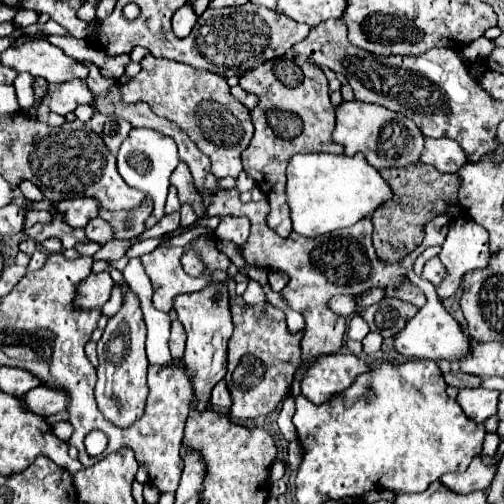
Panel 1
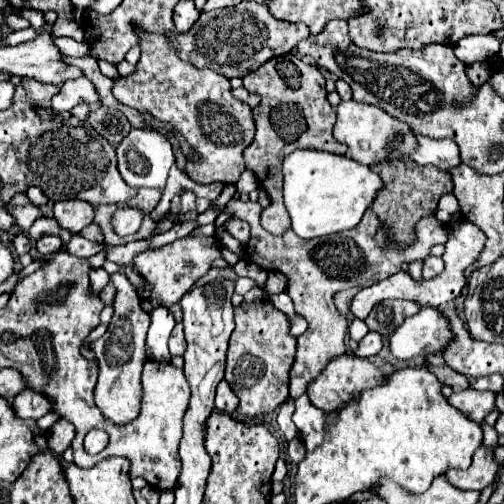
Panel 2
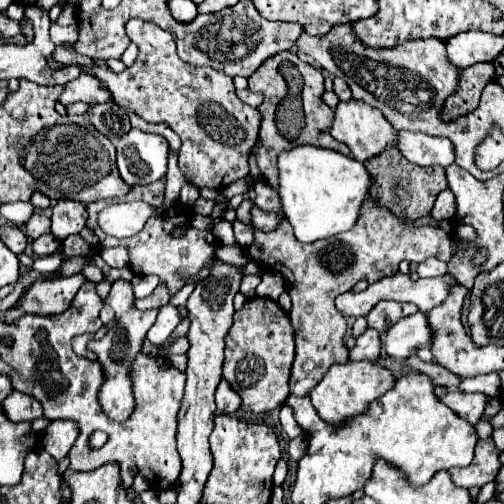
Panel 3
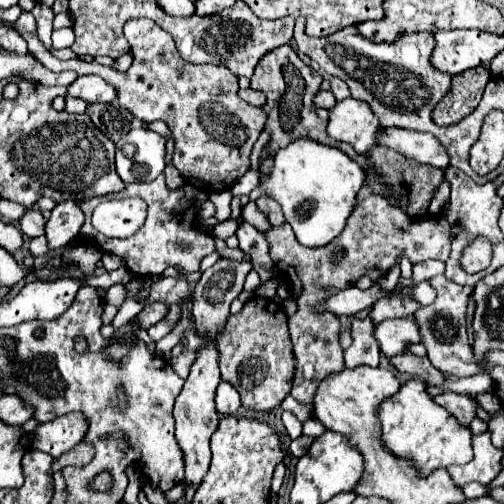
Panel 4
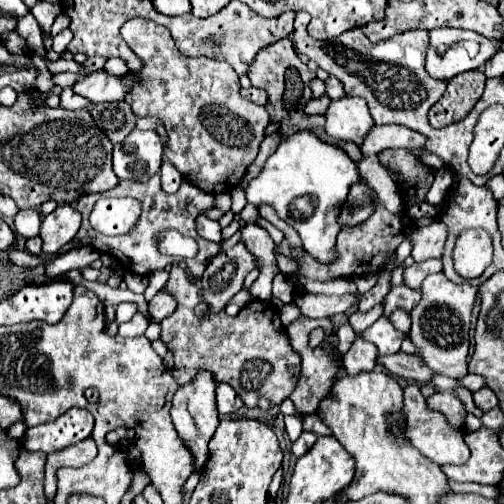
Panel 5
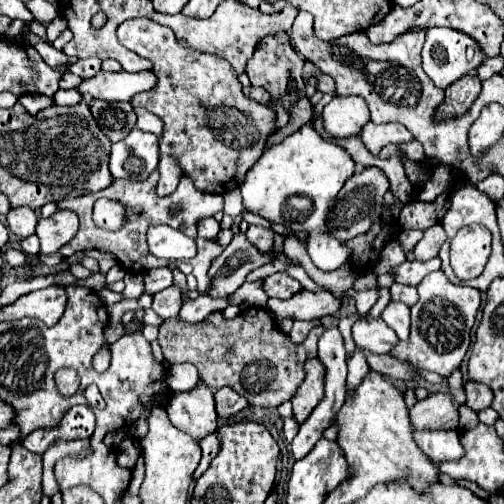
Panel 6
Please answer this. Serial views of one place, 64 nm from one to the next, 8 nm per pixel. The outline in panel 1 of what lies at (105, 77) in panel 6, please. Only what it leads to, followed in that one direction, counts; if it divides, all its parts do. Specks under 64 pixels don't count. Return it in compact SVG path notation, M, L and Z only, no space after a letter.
M70 80L58 84L52 94L48 96L48 106L52 112L66 116L68 112L74 112L80 104L92 104L94 94L90 92L88 84L82 80Z

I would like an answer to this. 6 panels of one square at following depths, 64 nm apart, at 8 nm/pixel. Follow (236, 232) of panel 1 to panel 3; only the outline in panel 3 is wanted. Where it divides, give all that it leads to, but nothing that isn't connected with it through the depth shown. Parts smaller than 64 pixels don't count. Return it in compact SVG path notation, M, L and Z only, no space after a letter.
M240 220L234 222L234 236L240 248L250 248L254 244L254 228Z

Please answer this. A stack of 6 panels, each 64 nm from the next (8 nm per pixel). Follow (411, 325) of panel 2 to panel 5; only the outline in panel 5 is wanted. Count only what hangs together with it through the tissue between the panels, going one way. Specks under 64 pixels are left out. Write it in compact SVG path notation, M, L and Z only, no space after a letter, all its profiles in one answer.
M386 316L378 318L370 328L366 328L364 332L360 332L358 336L362 340L374 344L376 350L378 350L378 354L382 354L382 356L384 354L396 354L396 352L400 352L400 344L404 340L404 334L398 332Z

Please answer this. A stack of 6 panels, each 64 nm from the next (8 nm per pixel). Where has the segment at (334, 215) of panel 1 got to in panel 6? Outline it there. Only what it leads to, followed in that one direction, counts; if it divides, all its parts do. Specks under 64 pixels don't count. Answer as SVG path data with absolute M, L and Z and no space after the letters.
M324 94L316 104L310 122L306 122L298 132L284 138L280 144L268 146L240 184L244 210L262 216L268 222L284 224L294 230L308 230L310 238L306 248L312 262L322 272L332 272L344 266L350 258L350 250L324 232L326 212L330 204L336 200L340 188L344 186L344 180L354 174L354 162L350 160L350 154L338 144L322 140L314 130L314 118L321 116L324 105L332 98L332 94Z

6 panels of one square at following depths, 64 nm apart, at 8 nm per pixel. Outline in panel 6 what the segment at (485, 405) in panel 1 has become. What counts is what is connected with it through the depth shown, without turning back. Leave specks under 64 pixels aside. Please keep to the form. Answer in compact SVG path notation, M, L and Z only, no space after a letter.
M430 394L410 410L410 424L416 430L456 430L458 406L448 394Z

